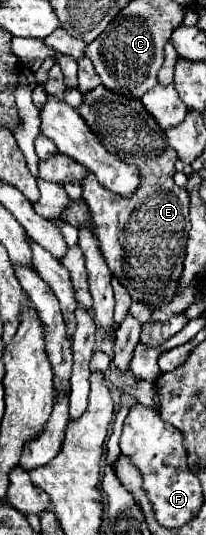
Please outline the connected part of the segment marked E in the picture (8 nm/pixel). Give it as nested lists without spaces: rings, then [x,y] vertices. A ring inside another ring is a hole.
[[[99,85],[83,93],[83,103],[77,111],[105,149],[121,161],[135,165],[141,179],[133,197],[123,197],[105,189],[93,173],[87,173],[81,181],[81,197],[93,213],[101,253],[113,275],[119,277],[133,299],[163,307],[175,297],[179,287],[189,231],[189,195],[173,181],[177,151],[167,143],[163,129],[137,97],[119,95]]]

